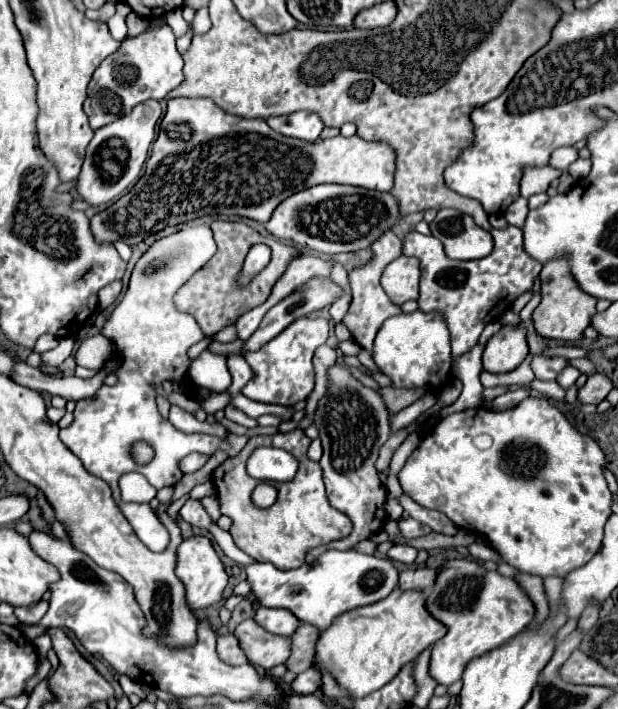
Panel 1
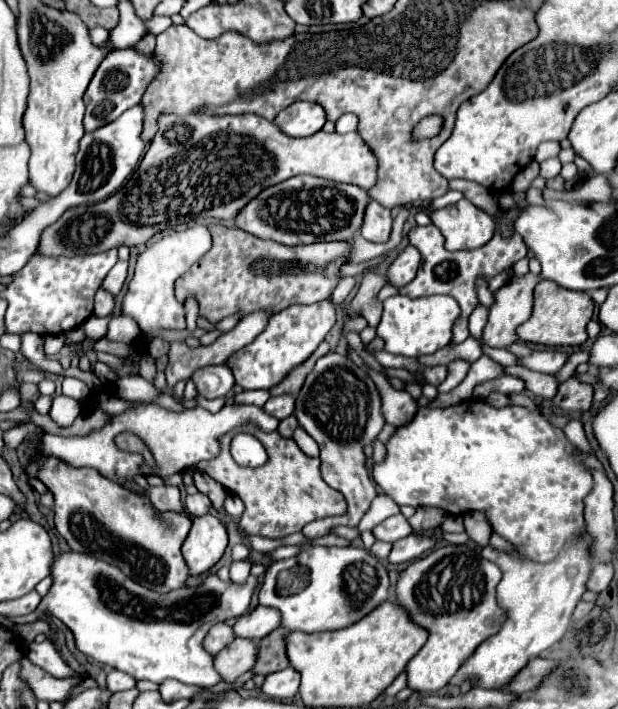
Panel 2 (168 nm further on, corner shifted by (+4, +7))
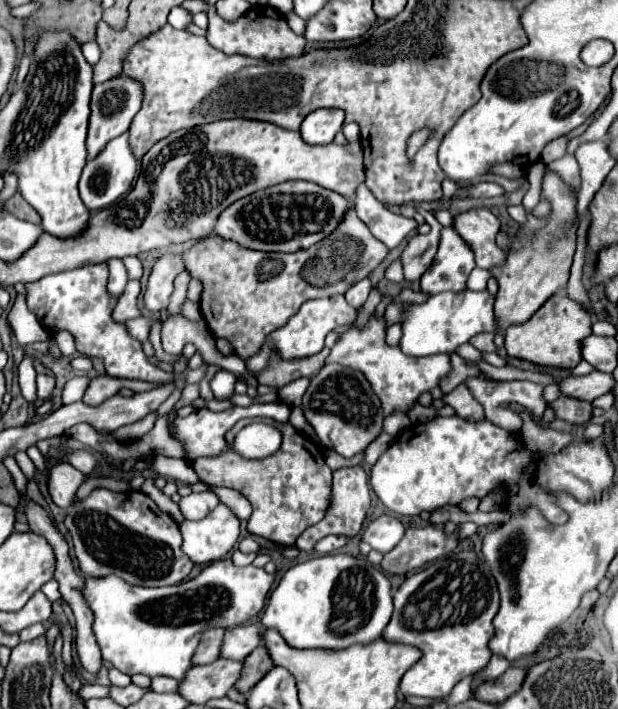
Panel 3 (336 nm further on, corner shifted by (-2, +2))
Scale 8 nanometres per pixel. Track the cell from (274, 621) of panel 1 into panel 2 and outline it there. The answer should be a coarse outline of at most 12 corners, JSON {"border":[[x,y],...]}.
{"border":[[257,605],[233,625],[237,637],[259,641],[281,625],[277,609]]}

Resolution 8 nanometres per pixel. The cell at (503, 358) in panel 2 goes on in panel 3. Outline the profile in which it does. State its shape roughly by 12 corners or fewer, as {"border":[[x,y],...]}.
{"border":[[471,344],[455,348],[463,360],[481,360],[481,354]]}

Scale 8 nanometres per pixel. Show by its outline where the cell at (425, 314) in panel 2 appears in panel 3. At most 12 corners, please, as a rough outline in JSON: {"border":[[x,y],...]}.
{"border":[[439,292],[407,304],[401,350],[453,352],[499,334],[495,296]]}

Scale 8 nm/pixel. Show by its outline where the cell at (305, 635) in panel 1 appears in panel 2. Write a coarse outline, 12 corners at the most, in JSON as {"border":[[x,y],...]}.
{"border":[[275,629],[259,641],[255,673],[269,675],[289,667],[285,637]]}

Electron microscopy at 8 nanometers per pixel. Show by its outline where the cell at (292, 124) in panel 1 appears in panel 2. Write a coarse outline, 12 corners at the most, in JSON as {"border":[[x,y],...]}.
{"border":[[297,101],[275,123],[291,137],[309,137],[323,127],[317,103]]}

